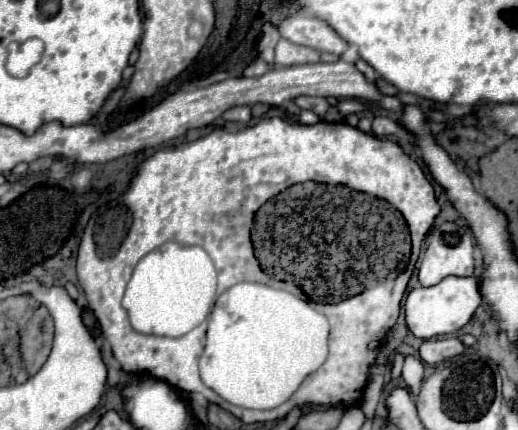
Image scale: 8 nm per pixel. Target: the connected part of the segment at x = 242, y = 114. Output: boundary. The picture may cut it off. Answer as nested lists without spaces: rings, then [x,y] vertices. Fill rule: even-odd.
[[[251,106],[229,108],[227,112],[223,112],[223,118],[231,120],[231,122],[249,122],[251,120]]]

